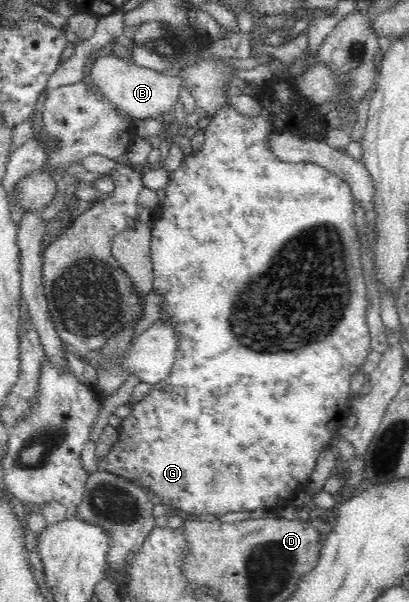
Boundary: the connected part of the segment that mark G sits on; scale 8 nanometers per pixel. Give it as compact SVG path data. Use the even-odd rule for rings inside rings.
M268 84L263 89L263 92L258 95L258 102L260 103L263 110L267 110L267 114L259 117L253 116L243 116L240 114L229 102L223 105L219 110L215 111L209 119L210 122L204 134L204 143L200 148L200 151L191 154L189 157L185 157L182 161L180 167L173 172L169 172L169 184L165 188L166 199L163 204L159 204L153 212L153 226L151 227L151 261L153 261L153 274L155 274L155 290L161 292L165 296L165 318L169 318L173 324L174 328L179 330L178 336L180 338L178 352L176 353L175 365L173 366L172 372L169 373L167 379L161 380L159 384L153 384L150 393L144 397L141 401L132 404L132 415L128 419L123 419L122 425L117 428L119 432L118 441L114 446L110 447L110 451L106 454L106 457L100 462L98 461L99 469L113 473L127 482L132 482L137 486L143 488L148 486L151 492L154 492L157 496L159 502L166 505L167 508L177 508L183 512L188 512L192 515L201 514L227 514L227 512L241 512L241 511L255 511L257 508L262 509L272 509L283 507L290 502L292 497L302 488L304 488L309 481L311 474L315 470L315 465L317 464L317 458L319 454L323 452L329 446L329 440L333 437L332 433L329 436L323 436L321 434L321 428L327 426L331 420L340 421L342 418L339 412L339 400L341 398L349 398L352 396L351 390L349 389L349 384L351 384L351 378L355 374L359 374L362 371L362 367L365 364L366 358L369 352L372 350L370 345L370 333L367 326L366 312L367 312L367 286L365 285L365 278L363 277L363 266L361 265L361 243L359 243L359 234L357 233L357 227L355 225L355 210L353 209L354 196L352 195L352 190L350 189L349 183L346 183L342 178L339 178L333 172L319 166L319 164L308 163L308 162L283 162L279 160L271 145L269 145L269 136L271 132L296 132L297 134L305 135L306 132L311 130L311 124L316 122L323 127L322 114L317 114L313 111L313 105L315 103L310 102L309 98L305 95L295 95L294 105L292 108L283 108L283 105L277 101L276 92L273 91L275 86Z

